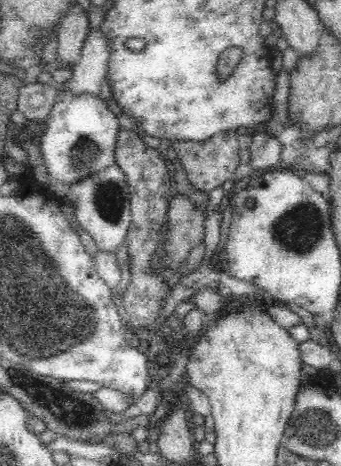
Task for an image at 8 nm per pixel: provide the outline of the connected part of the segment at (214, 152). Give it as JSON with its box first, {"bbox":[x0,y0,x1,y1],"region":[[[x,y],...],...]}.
{"bbox":[174,129,241,193],"region":[[[230,129],[215,134],[206,141],[177,141],[174,143],[177,160],[184,169],[187,180],[196,191],[209,193],[232,178],[232,174],[241,166],[239,136],[236,129]]]}

